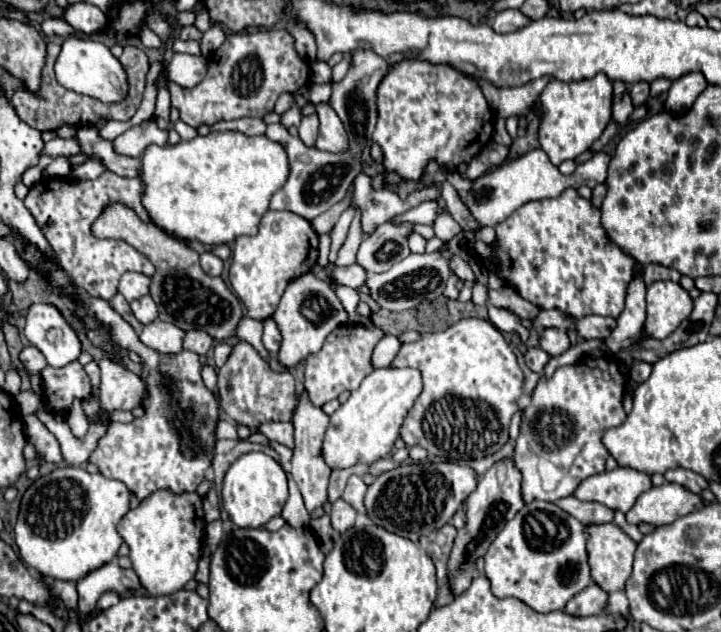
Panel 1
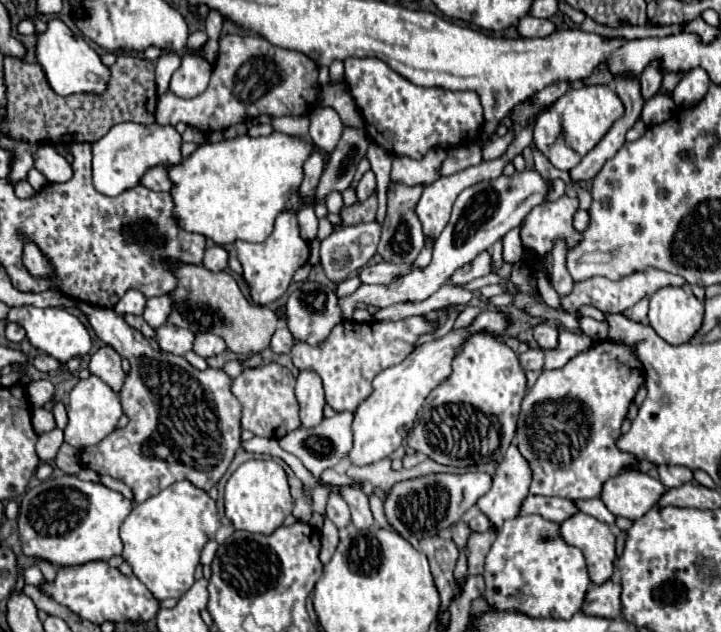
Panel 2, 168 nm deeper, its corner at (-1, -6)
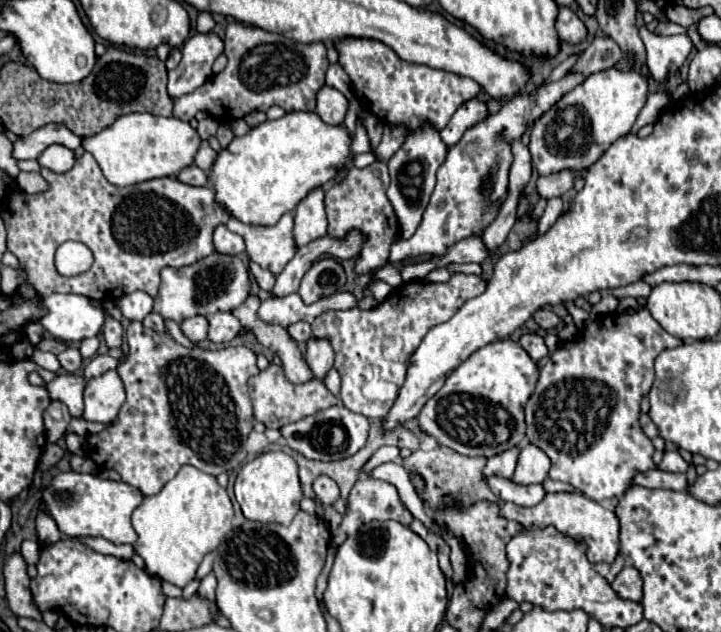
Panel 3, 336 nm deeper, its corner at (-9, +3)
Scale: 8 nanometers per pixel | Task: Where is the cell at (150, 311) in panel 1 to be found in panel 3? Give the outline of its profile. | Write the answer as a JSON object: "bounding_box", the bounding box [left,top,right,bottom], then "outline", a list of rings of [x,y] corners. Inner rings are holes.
{"bounding_box":[153,251,251,323],"outline":[[[215,251],[195,261],[195,265],[187,265],[183,269],[165,267],[161,271],[161,287],[159,295],[155,297],[153,311],[165,319],[183,323],[185,319],[195,315],[209,317],[217,311],[233,311],[249,295],[251,295],[251,275],[245,261],[239,255],[225,255]]]}

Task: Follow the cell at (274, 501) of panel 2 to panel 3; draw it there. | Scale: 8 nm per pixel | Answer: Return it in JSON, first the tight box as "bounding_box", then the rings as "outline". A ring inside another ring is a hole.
{"bounding_box":[235,451,303,525],"outline":[[[269,451],[269,453],[255,457],[247,465],[243,465],[243,469],[236,477],[235,499],[243,515],[251,521],[289,525],[295,513],[299,511],[299,503],[303,499],[295,459],[283,451]]]}

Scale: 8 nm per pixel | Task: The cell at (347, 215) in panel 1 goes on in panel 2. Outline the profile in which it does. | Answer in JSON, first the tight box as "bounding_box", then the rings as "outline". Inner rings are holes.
{"bounding_box":[357,170,375,202],"outline":[[[369,170],[369,172],[361,178],[361,182],[359,182],[359,186],[357,186],[357,202],[365,202],[373,192],[375,192],[375,176],[373,176],[373,172]]]}

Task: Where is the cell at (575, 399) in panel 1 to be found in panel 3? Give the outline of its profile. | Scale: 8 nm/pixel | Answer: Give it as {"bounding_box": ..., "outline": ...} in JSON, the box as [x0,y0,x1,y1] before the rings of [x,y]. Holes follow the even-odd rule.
{"bounding_box":[525,307,683,501],"outline":[[[643,307],[633,315],[611,313],[591,321],[573,341],[561,343],[557,351],[549,355],[549,361],[541,369],[539,383],[527,401],[525,419],[527,439],[543,449],[551,459],[551,479],[573,485],[579,493],[593,501],[603,501],[621,497],[629,489],[635,473],[645,473],[655,467],[651,459],[655,447],[641,429],[639,403],[653,385],[655,357],[661,351],[679,345],[683,345],[683,341],[669,335]]]}

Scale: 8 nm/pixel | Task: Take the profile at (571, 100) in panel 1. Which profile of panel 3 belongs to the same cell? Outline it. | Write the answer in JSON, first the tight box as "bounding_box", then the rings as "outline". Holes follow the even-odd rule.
{"bounding_box":[529,71,649,175],"outline":[[[601,71],[589,75],[583,85],[563,95],[545,115],[541,115],[529,137],[529,151],[539,175],[563,169],[587,171],[619,137],[627,137],[649,95],[647,77],[639,71]]]}

